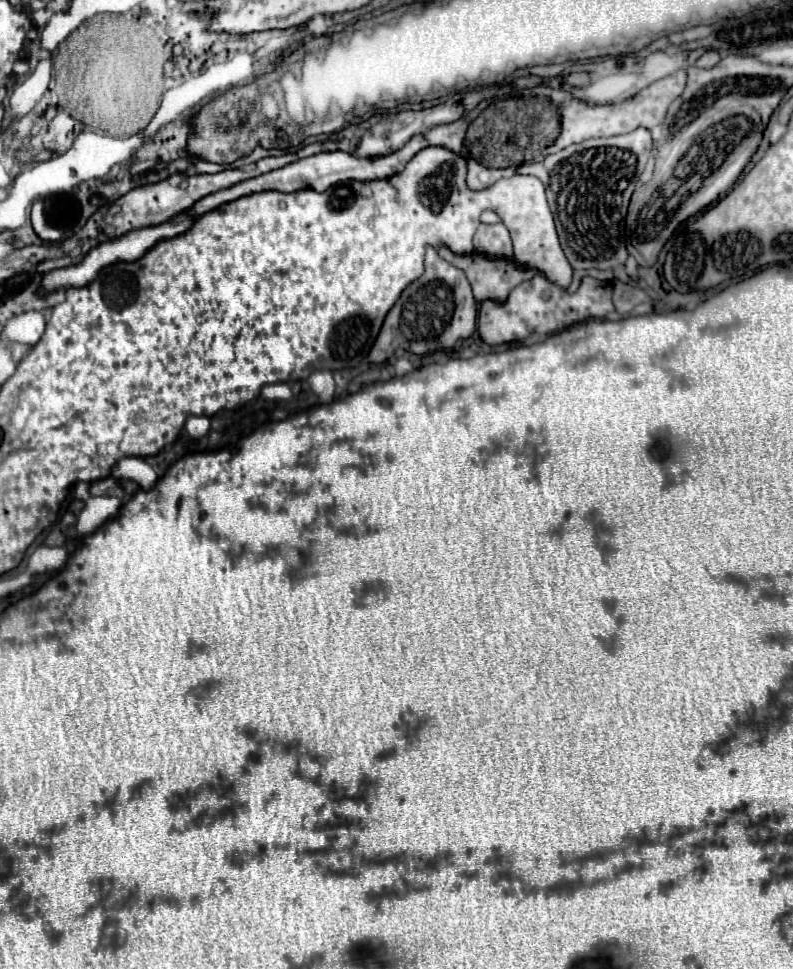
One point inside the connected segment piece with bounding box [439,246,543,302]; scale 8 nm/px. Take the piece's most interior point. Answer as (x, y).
(490, 277)

